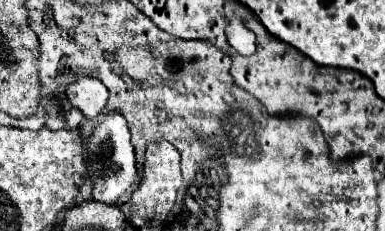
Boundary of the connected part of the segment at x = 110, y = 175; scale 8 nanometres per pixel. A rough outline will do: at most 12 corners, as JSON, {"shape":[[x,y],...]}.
{"shape":[[111,111],[87,143],[93,199],[113,205],[137,181],[127,121]]}

